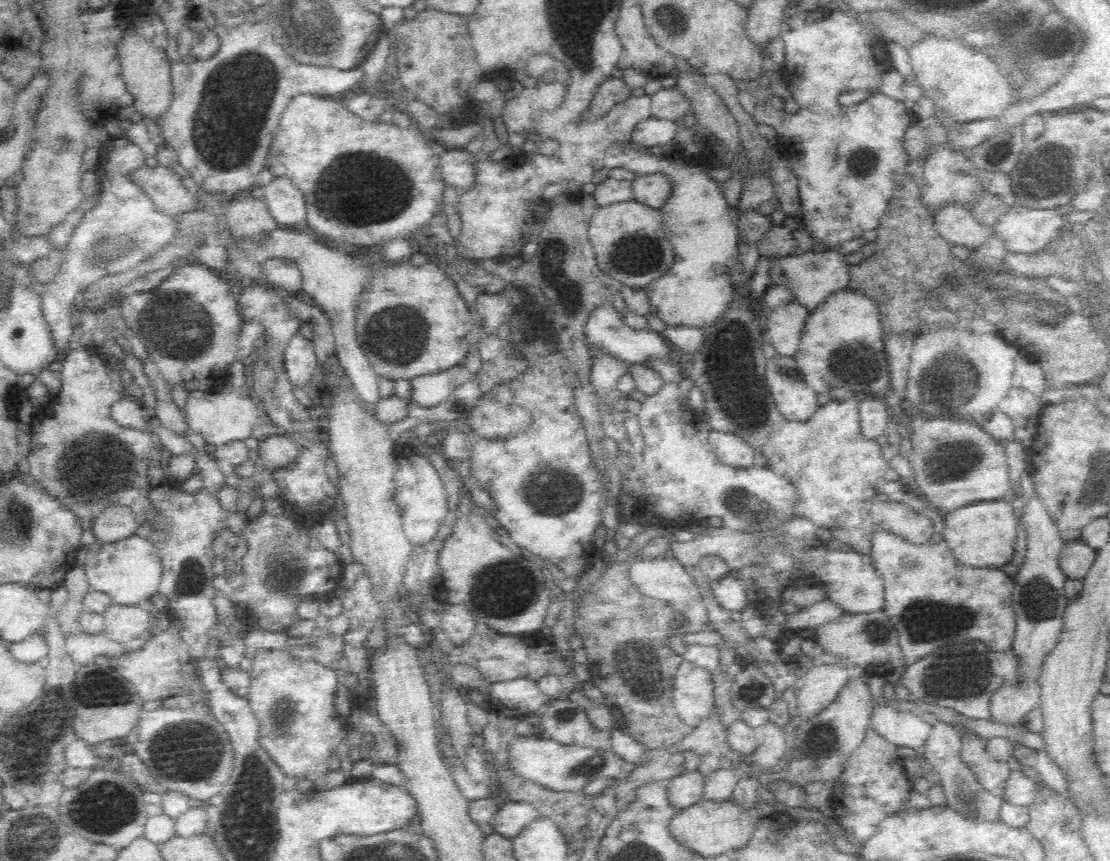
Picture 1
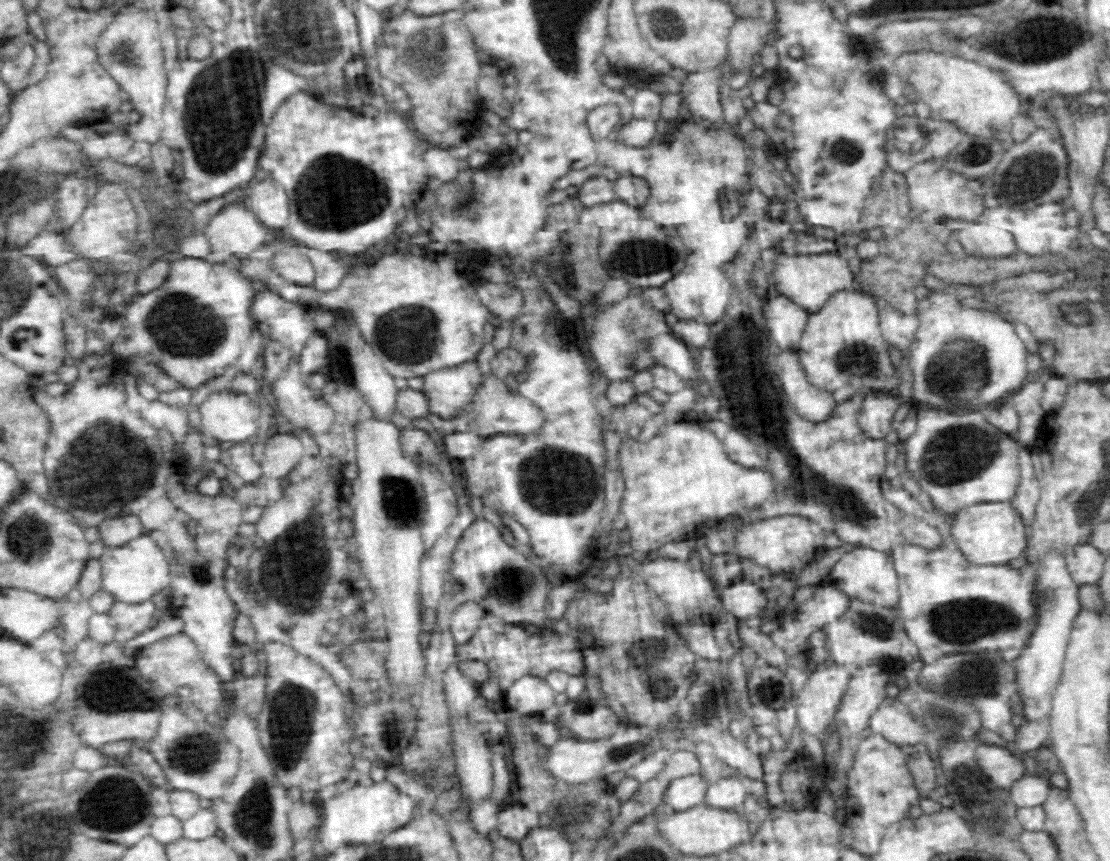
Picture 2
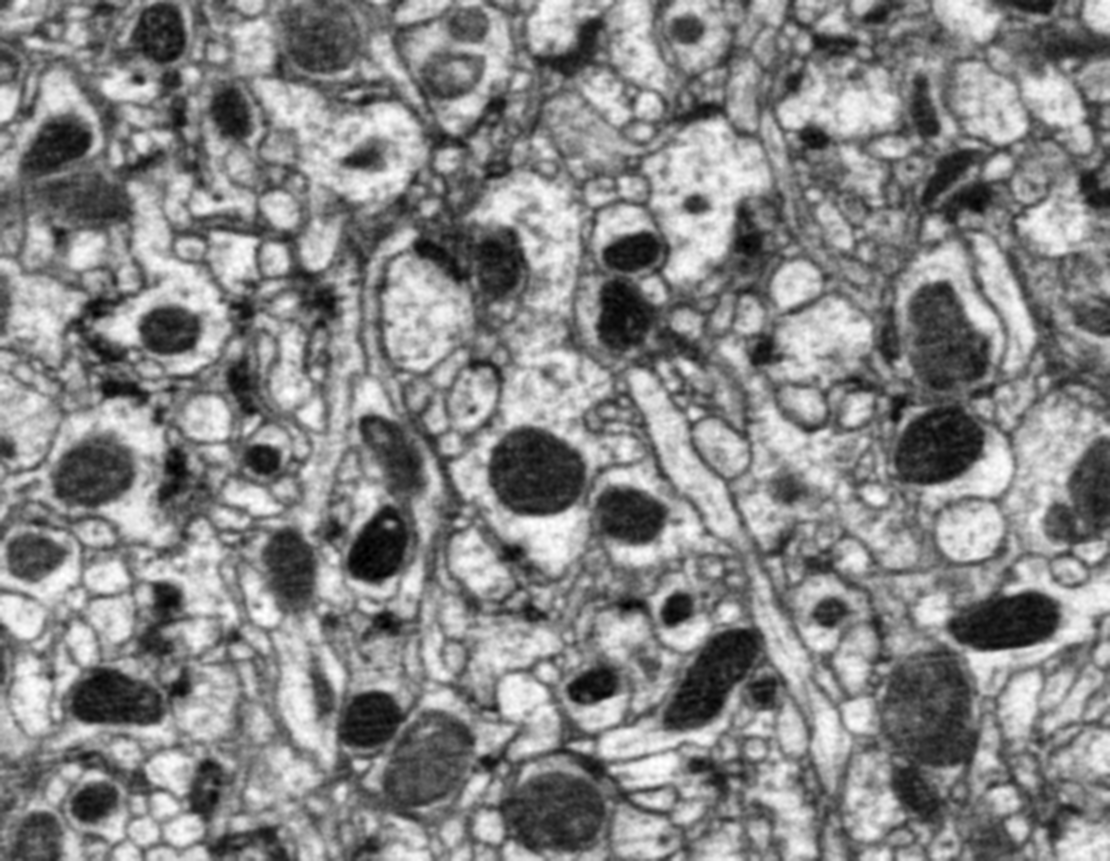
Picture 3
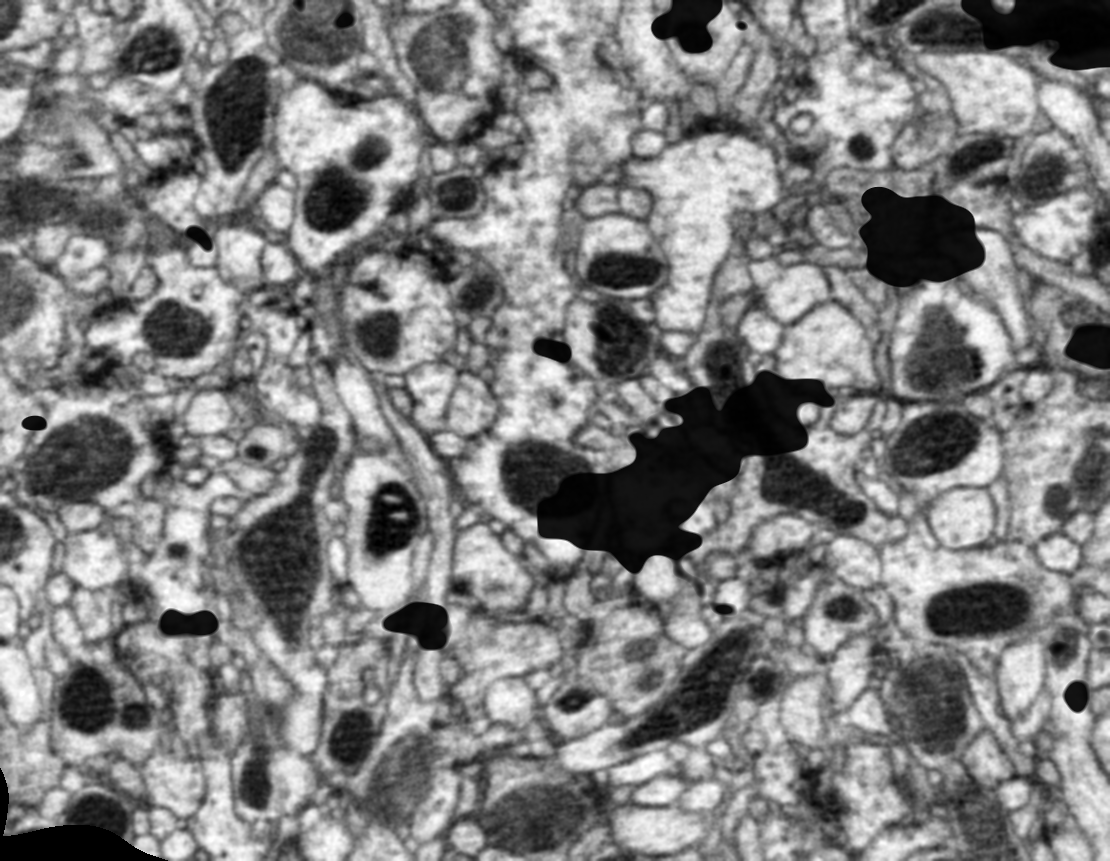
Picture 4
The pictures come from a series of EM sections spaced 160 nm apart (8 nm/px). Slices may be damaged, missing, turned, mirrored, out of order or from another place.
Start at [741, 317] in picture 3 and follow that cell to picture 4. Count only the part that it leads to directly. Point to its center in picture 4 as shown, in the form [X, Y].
[761, 333]

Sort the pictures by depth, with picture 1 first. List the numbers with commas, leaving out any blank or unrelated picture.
1, 2, 4, 3

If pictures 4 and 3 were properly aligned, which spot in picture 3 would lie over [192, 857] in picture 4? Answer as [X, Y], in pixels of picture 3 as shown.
[201, 839]

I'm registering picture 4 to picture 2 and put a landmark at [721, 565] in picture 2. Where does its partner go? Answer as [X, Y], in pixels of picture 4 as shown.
[713, 560]

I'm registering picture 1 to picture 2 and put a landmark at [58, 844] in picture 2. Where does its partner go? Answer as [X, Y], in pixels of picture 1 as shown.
[47, 844]

